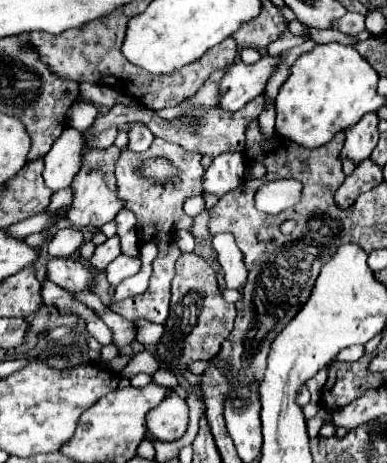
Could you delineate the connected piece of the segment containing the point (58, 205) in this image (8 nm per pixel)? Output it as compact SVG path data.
M64 188L62 192L54 192L52 194L52 200L50 200L50 206L48 206L48 212L54 214L54 218L58 218L62 214L62 208L68 208L70 206L70 188Z

